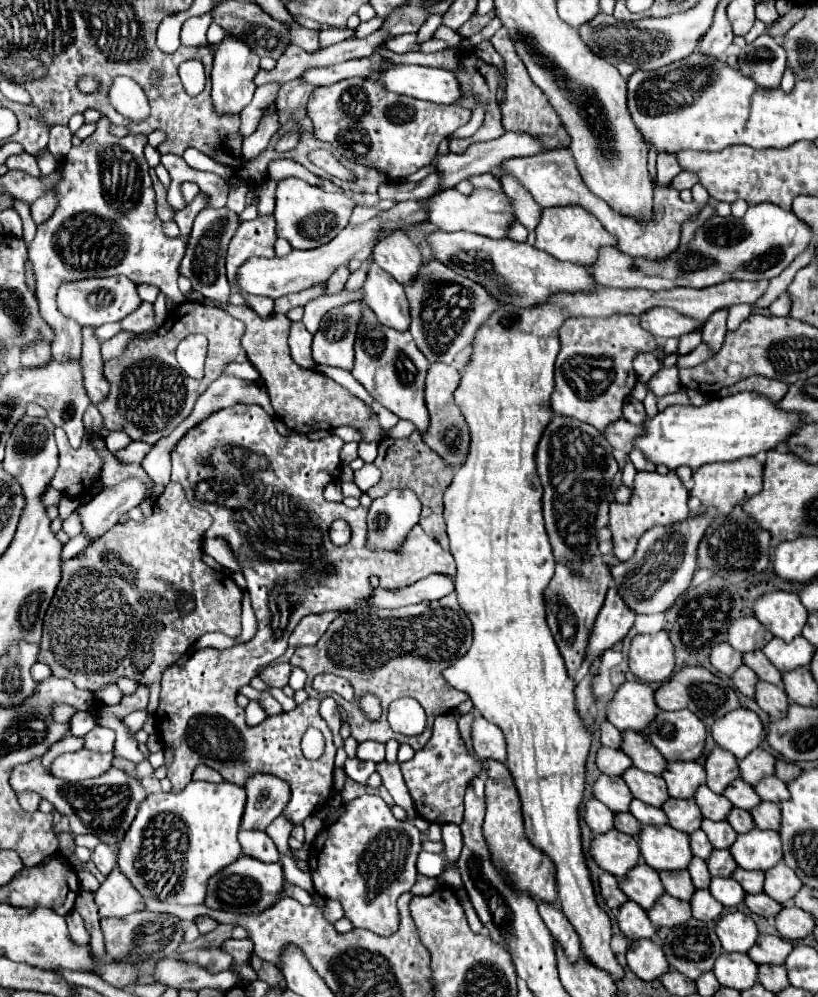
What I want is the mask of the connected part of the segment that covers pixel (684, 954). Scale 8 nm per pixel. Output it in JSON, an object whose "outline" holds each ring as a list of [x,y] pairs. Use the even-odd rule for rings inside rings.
{"outline":[[[690,919],[668,931],[662,951],[670,963],[670,969],[696,979],[702,971],[714,967],[714,959],[722,953],[722,945],[714,929],[704,923]]]}

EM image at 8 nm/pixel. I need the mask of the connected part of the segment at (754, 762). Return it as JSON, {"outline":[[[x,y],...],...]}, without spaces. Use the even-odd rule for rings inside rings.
{"outline":[[[758,747],[750,751],[750,755],[746,755],[744,759],[738,759],[738,769],[740,777],[752,785],[766,775],[774,775],[774,757],[762,747]]]}

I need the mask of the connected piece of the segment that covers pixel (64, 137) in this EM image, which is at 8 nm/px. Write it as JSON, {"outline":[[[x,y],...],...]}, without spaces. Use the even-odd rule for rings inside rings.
{"outline":[[[62,125],[52,127],[52,131],[50,131],[48,149],[50,149],[50,153],[54,155],[54,159],[56,159],[58,163],[60,163],[60,161],[62,161],[62,159],[68,155],[68,151],[72,149],[70,137],[72,137],[70,129],[68,129],[68,127],[62,127]]]}

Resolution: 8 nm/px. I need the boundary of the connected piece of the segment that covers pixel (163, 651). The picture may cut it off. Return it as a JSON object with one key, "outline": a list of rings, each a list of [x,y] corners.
{"outline":[[[168,483],[164,493],[156,499],[150,517],[144,517],[144,521],[138,523],[126,521],[124,525],[112,527],[84,553],[64,561],[62,581],[44,617],[38,661],[50,665],[52,675],[70,679],[78,689],[92,693],[116,683],[120,677],[134,679],[138,685],[150,689],[148,713],[154,713],[158,707],[162,673],[204,633],[220,631],[228,637],[236,637],[242,631],[242,589],[228,575],[204,565],[202,561],[204,533],[210,525],[212,515],[192,507],[180,485]]]}

